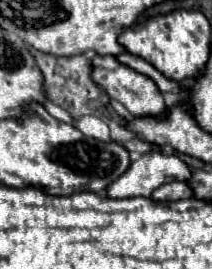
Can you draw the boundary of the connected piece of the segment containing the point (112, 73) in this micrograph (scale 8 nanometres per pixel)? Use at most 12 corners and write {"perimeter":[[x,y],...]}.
{"perimeter":[[97,56],[93,80],[135,118],[163,118],[159,88],[115,56]]}

